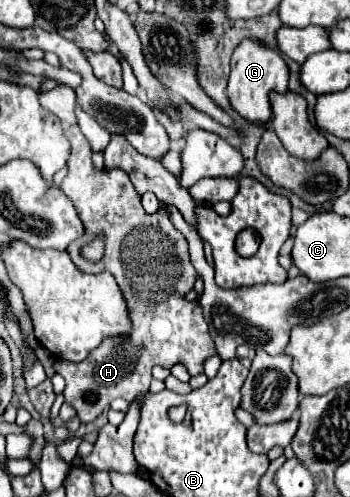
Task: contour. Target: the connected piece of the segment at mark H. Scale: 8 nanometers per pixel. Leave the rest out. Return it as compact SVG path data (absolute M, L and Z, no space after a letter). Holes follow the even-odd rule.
M68 126L66 138L72 144L72 154L68 160L68 176L60 188L72 200L84 224L84 236L74 240L66 252L82 272L96 274L108 270L116 278L134 324L128 336L104 340L84 362L76 364L63 359L54 362L56 373L66 380L64 400L74 406L78 418L88 424L96 420L114 398L122 396L126 402L134 402L136 396L146 394L152 382L150 370L156 364L164 364L164 368L184 364L190 376L202 374L204 362L216 354L216 346L208 334L200 304L186 300L186 294L194 288L196 270L190 262L188 242L184 234L174 228L168 210L146 214L126 172L118 168L110 172L94 170L93 151L78 126ZM96 234L104 234L106 238L104 260L80 260L80 246L90 242Z

